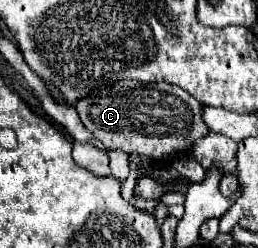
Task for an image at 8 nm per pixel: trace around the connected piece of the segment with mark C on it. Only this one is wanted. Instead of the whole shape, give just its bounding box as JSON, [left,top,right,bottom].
[76,81,208,161]

